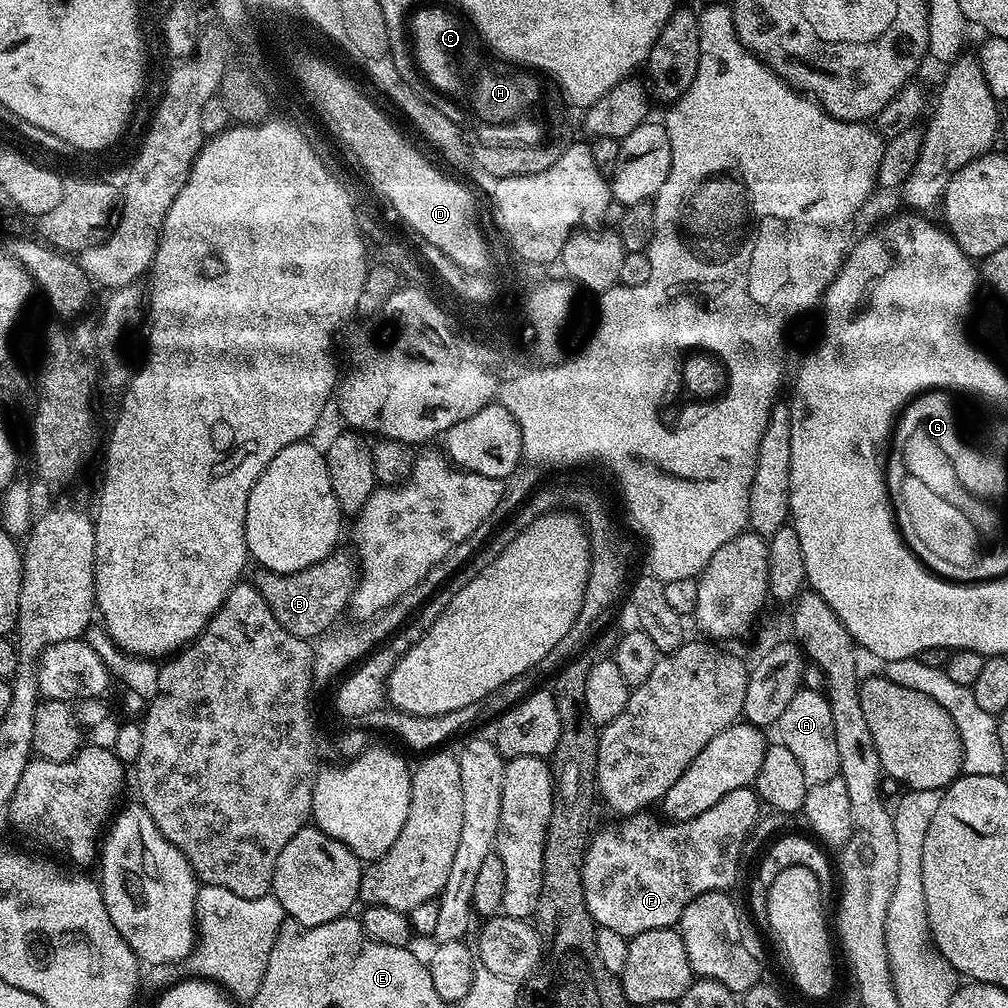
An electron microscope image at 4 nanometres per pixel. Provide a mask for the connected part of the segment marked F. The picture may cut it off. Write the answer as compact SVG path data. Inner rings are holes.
M749 786L730 790L730 794L721 798L710 810L689 820L656 824L655 818L648 816L652 814L642 811L617 819L620 820L617 824L608 824L601 832L593 831L584 852L582 886L594 923L631 938L646 930L679 925L682 910L686 910L686 906L690 906L698 894L731 889L740 872L744 843L759 816L760 808L755 787Z

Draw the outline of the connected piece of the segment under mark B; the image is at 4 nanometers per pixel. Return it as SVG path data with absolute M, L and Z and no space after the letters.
M333 551L331 556L319 560L314 566L306 566L297 572L257 571L254 577L256 589L262 594L266 606L270 606L270 614L274 614L277 622L290 634L309 642L315 641L333 627L331 624L340 611L349 607L358 572L353 557L340 551Z

